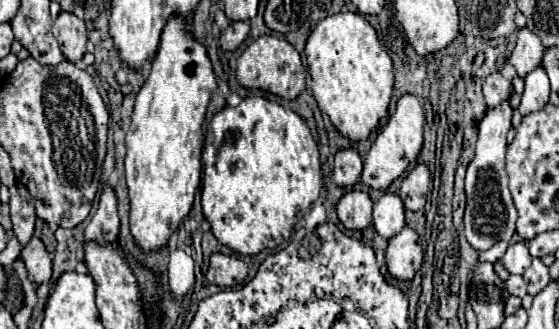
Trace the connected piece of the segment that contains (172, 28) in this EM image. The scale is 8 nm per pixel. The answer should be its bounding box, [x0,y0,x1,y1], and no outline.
[126,17,216,253]

